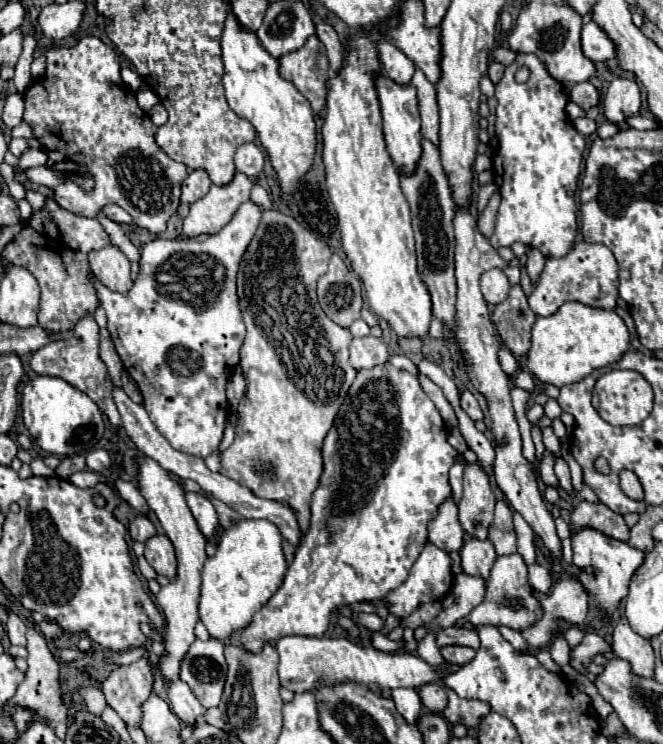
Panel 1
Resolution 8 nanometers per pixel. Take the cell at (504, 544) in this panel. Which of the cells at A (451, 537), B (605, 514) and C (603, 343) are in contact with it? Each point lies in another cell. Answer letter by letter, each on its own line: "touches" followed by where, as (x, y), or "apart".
A: apart
B: apart
C: apart

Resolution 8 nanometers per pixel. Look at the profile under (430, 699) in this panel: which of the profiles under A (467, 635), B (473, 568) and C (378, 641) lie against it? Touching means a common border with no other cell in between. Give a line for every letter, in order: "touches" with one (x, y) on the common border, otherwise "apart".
A: apart
B: apart
C: apart

